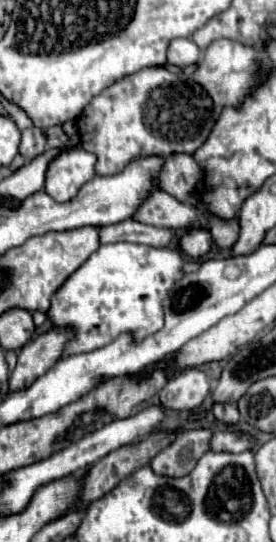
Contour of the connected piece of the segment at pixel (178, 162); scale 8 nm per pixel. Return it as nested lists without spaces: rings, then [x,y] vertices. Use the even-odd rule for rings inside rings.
[[[171,155],[161,169],[161,179],[157,185],[183,203],[195,203],[191,191],[201,185],[201,181],[203,171],[191,155]]]

